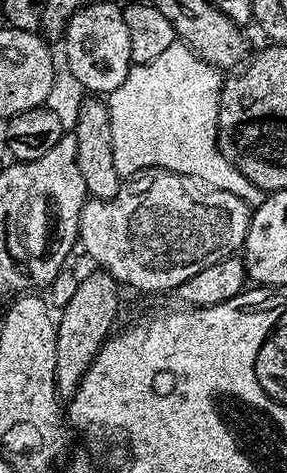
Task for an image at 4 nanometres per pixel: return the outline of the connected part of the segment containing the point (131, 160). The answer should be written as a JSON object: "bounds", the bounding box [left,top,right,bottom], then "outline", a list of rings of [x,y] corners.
{"bounds":[108,44,267,208],"outline":[[[175,44],[151,62],[131,65],[128,76],[120,88],[108,96],[110,123],[112,124],[112,152],[116,160],[116,172],[133,176],[144,170],[171,170],[177,174],[196,176],[221,190],[232,192],[245,200],[246,205],[257,208],[264,204],[267,191],[254,186],[222,154],[218,144],[218,109],[224,78],[217,66],[209,66],[189,46]]]}

